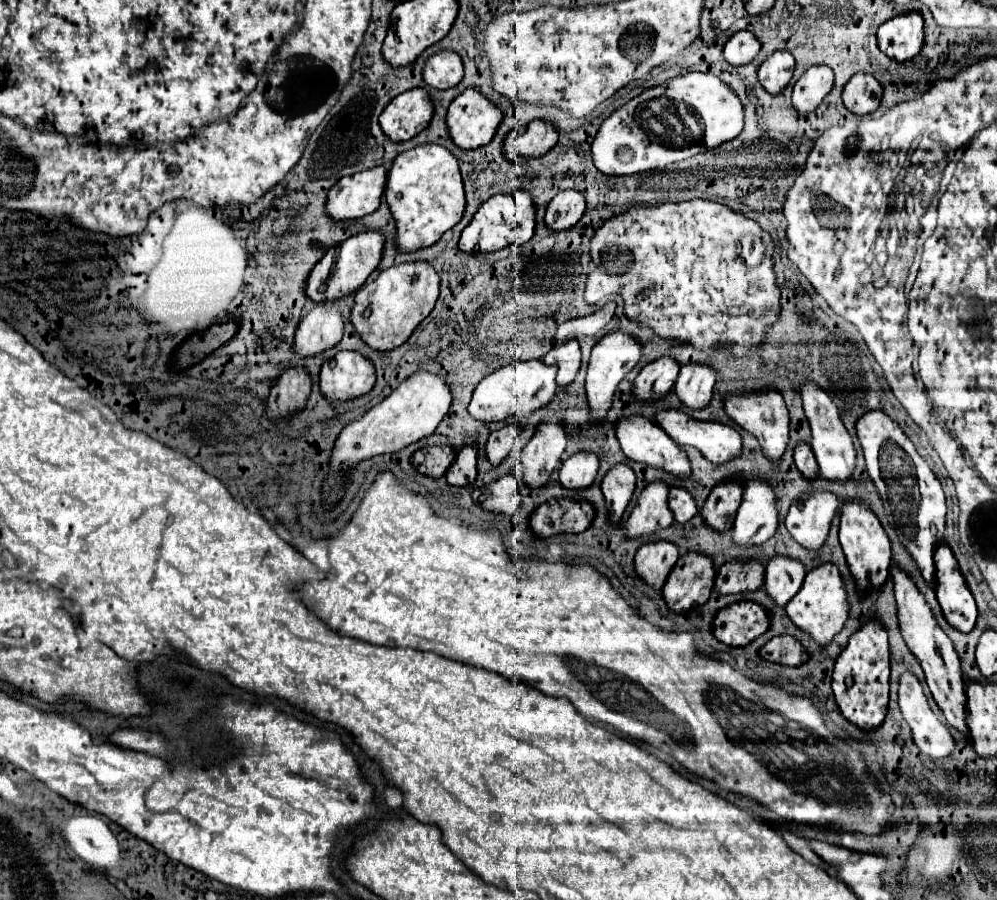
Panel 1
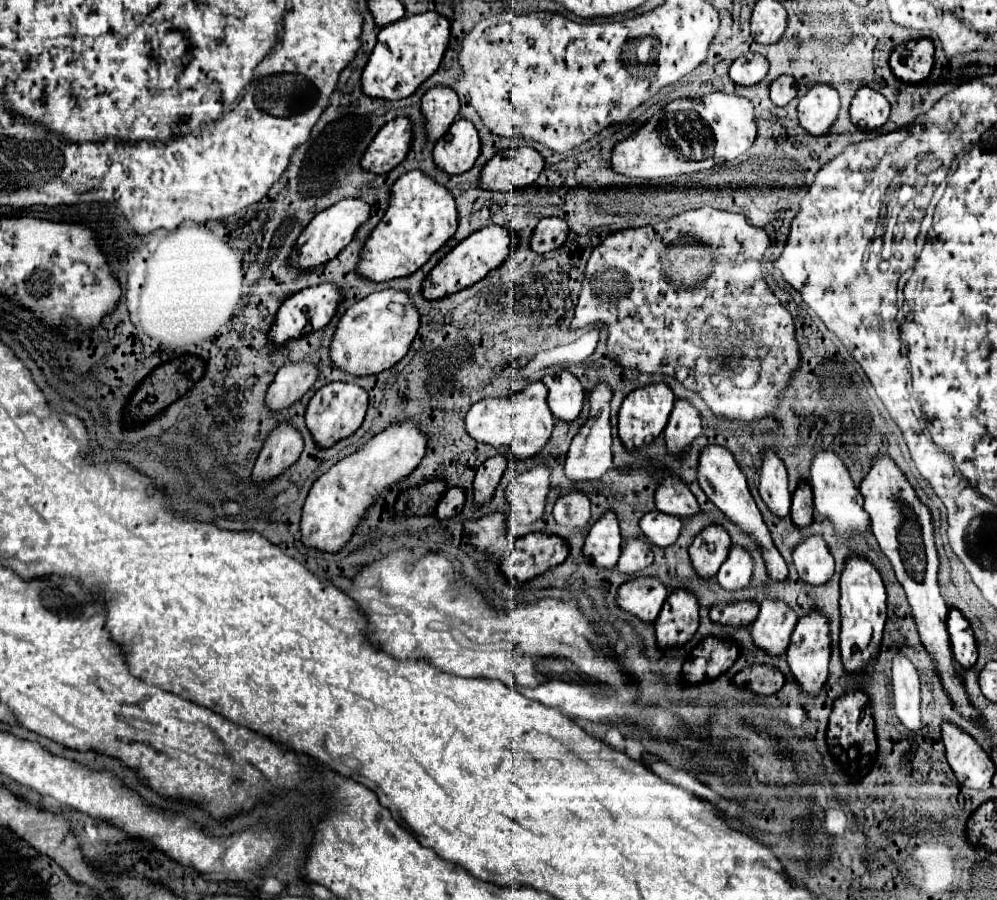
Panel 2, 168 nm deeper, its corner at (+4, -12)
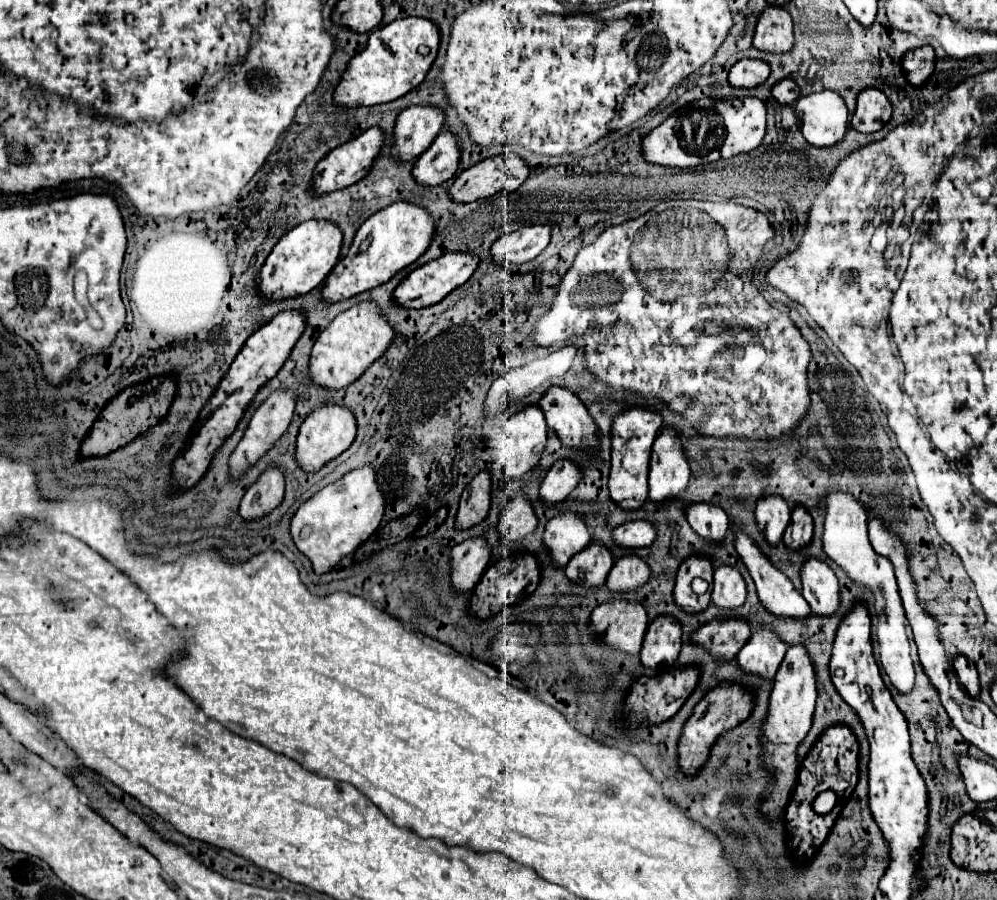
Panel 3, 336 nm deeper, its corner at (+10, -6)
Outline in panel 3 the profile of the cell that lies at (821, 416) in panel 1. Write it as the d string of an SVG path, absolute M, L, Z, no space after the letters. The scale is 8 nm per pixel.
M831 491L825 497L825 531L823 531L823 551L833 559L839 567L843 567L851 579L857 583L867 585L875 595L875 609L879 613L879 625L877 625L877 641L879 641L879 653L881 653L881 665L885 673L889 675L893 687L899 695L909 695L915 683L915 671L913 661L909 655L909 641L907 641L907 619L905 609L899 597L893 565L887 557L875 553L875 549L869 543L867 537L867 513L863 505L845 491Z

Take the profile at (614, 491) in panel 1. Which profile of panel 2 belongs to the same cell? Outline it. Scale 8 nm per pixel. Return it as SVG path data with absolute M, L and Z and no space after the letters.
M607 513L589 529L583 545L583 555L595 567L613 569L617 565L621 555L621 531L613 513Z

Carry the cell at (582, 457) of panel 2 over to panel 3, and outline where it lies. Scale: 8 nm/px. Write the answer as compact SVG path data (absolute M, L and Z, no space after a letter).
M559 459L543 479L539 497L545 503L559 503L577 487L583 477L585 471L581 469L581 465L573 463L571 459Z

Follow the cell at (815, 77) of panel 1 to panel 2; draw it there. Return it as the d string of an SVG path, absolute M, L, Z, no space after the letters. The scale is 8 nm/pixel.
M815 85L799 101L801 127L815 135L829 135L839 115L839 93L831 85Z

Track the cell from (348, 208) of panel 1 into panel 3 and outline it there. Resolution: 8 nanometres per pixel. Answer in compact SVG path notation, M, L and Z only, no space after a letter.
M311 219L287 231L273 247L271 255L267 257L261 269L259 275L261 295L271 299L283 299L315 289L315 285L323 283L329 271L335 267L341 251L341 241L343 241L341 229L329 219Z

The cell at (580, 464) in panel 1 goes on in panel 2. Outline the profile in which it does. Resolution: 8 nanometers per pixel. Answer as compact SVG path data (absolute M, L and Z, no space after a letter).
M571 491L563 497L559 497L553 507L553 517L561 525L571 525L571 527L583 529L591 519L589 497L581 491Z

